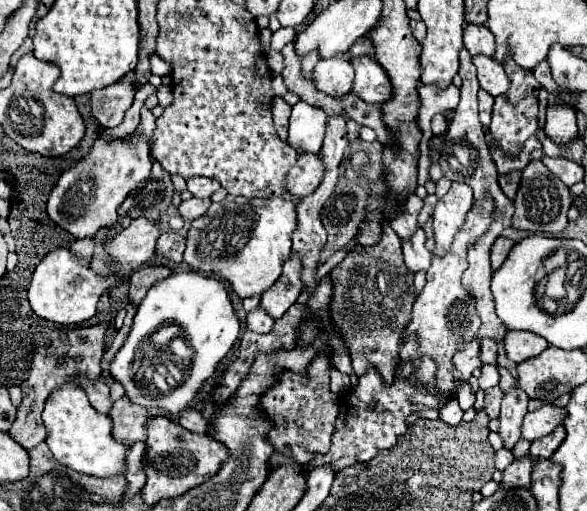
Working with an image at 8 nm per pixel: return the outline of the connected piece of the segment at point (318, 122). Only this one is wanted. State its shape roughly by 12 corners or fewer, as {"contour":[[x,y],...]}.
{"contour":[[298,101],[292,107],[288,143],[318,153],[326,113]]}

